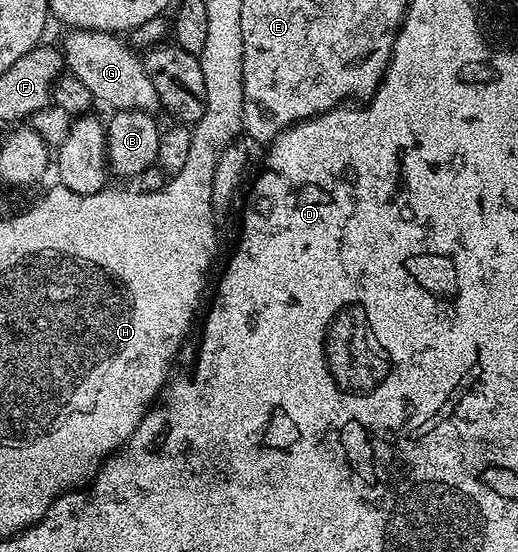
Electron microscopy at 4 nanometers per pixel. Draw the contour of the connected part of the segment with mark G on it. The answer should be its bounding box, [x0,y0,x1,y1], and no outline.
[60,29,159,114]

